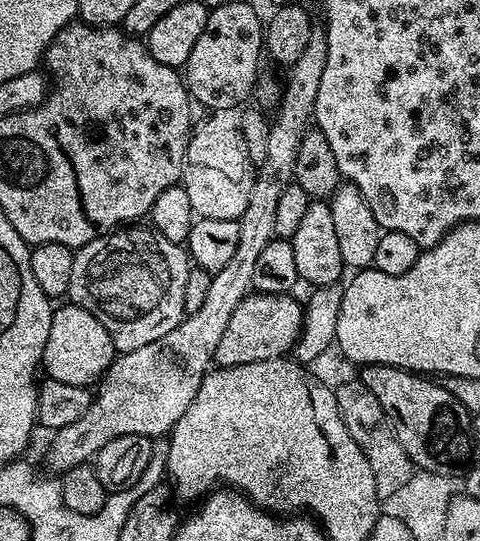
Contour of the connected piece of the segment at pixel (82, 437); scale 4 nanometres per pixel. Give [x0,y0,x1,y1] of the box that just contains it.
[49,28,327,472]

